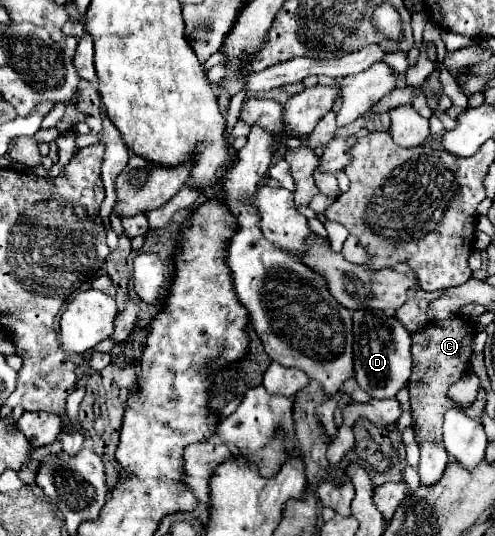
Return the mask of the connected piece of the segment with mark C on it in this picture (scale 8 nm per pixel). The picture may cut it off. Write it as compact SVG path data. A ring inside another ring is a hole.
M447 318L439 322L431 322L425 330L413 334L413 374L409 380L409 396L411 396L411 410L413 418L417 422L417 442L421 440L433 440L441 442L441 426L443 416L449 408L455 406L447 398L447 388L461 380L461 374L469 368L471 360L471 340L473 340L473 328L463 318ZM423 342L427 342L427 348L423 348Z

